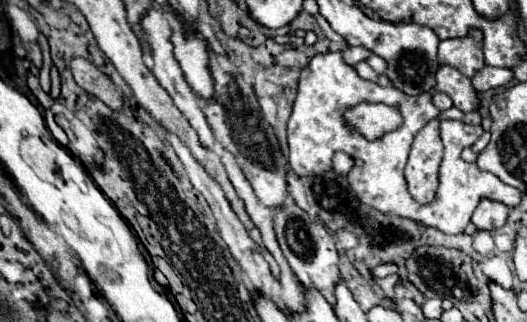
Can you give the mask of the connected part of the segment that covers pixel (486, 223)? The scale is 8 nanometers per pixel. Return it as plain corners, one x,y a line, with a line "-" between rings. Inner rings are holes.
484,199
476,207
476,211
472,215
472,223
476,225
476,229
482,229
482,231
500,229
506,223
506,219
508,219
508,211
510,209
504,203

